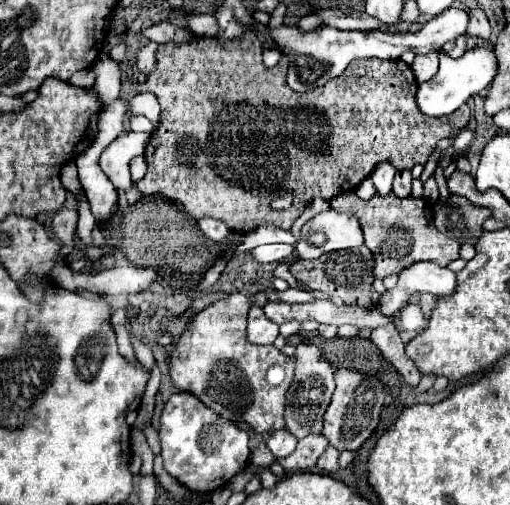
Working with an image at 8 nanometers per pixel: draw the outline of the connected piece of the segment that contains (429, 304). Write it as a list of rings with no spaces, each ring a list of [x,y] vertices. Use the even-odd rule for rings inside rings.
[[[415,294],[409,298],[409,302],[415,302],[421,306],[425,318],[431,316],[431,310],[435,308],[435,300],[437,300],[437,296],[433,296],[433,294]]]

